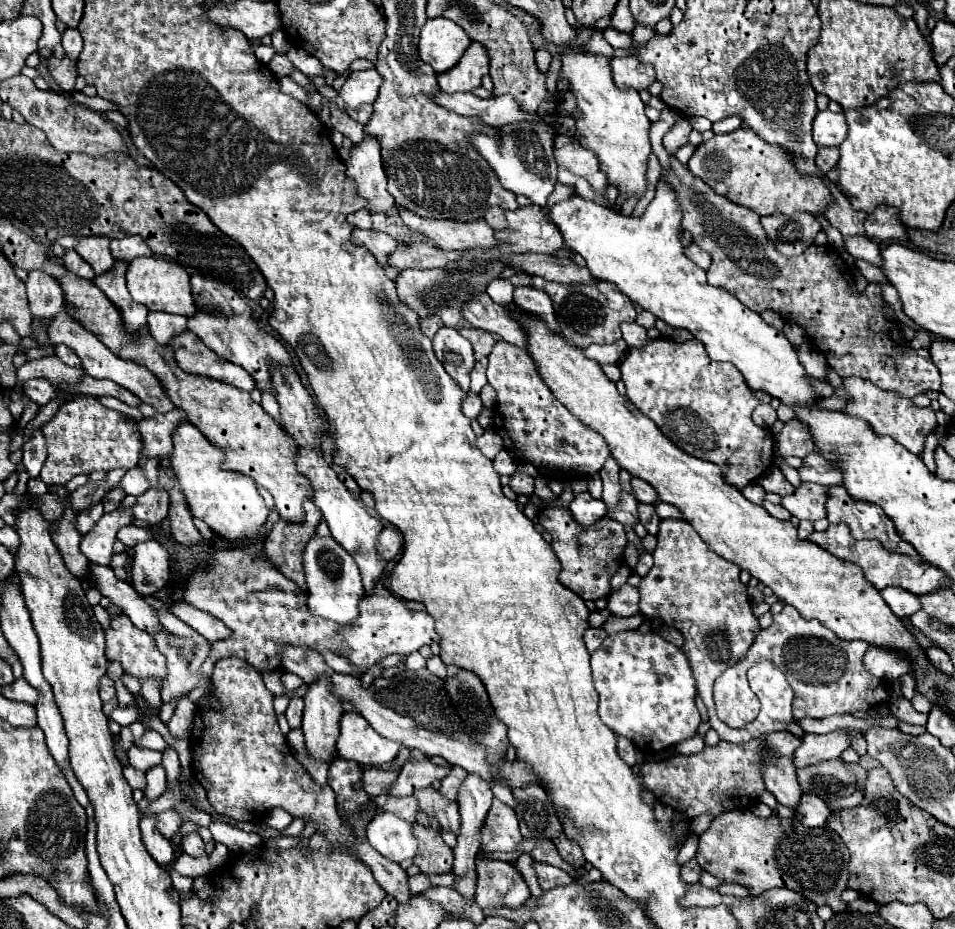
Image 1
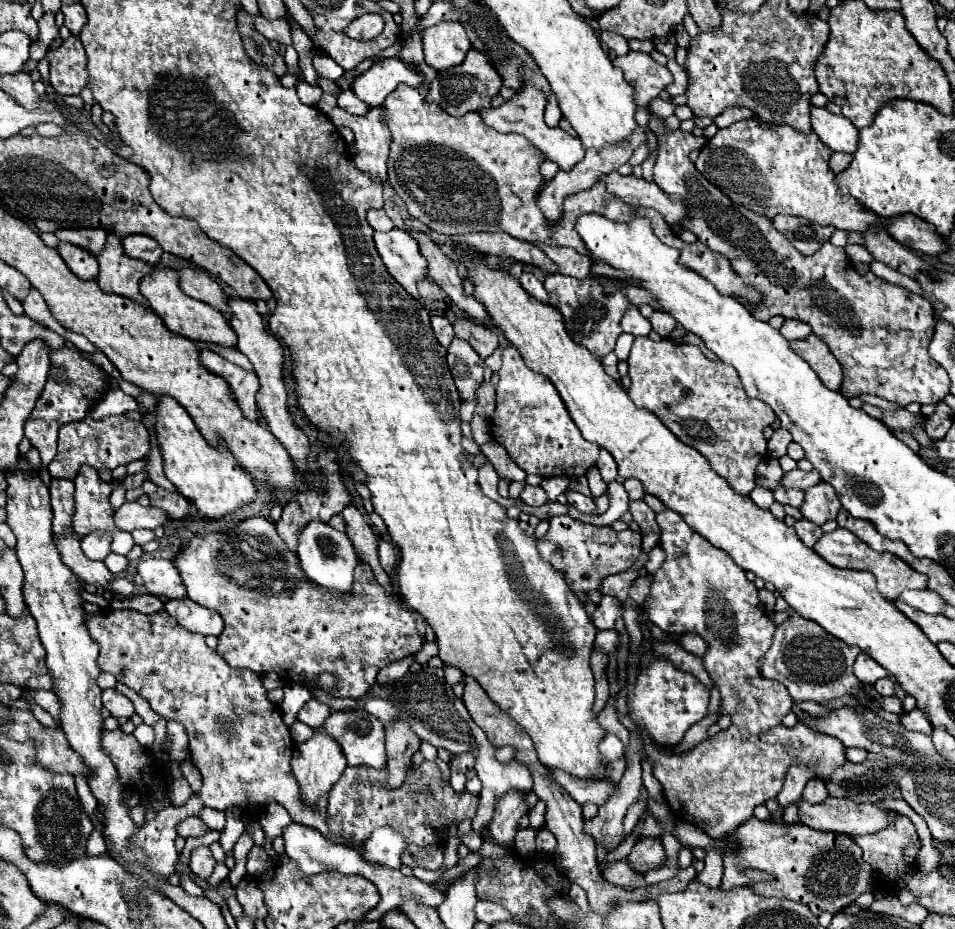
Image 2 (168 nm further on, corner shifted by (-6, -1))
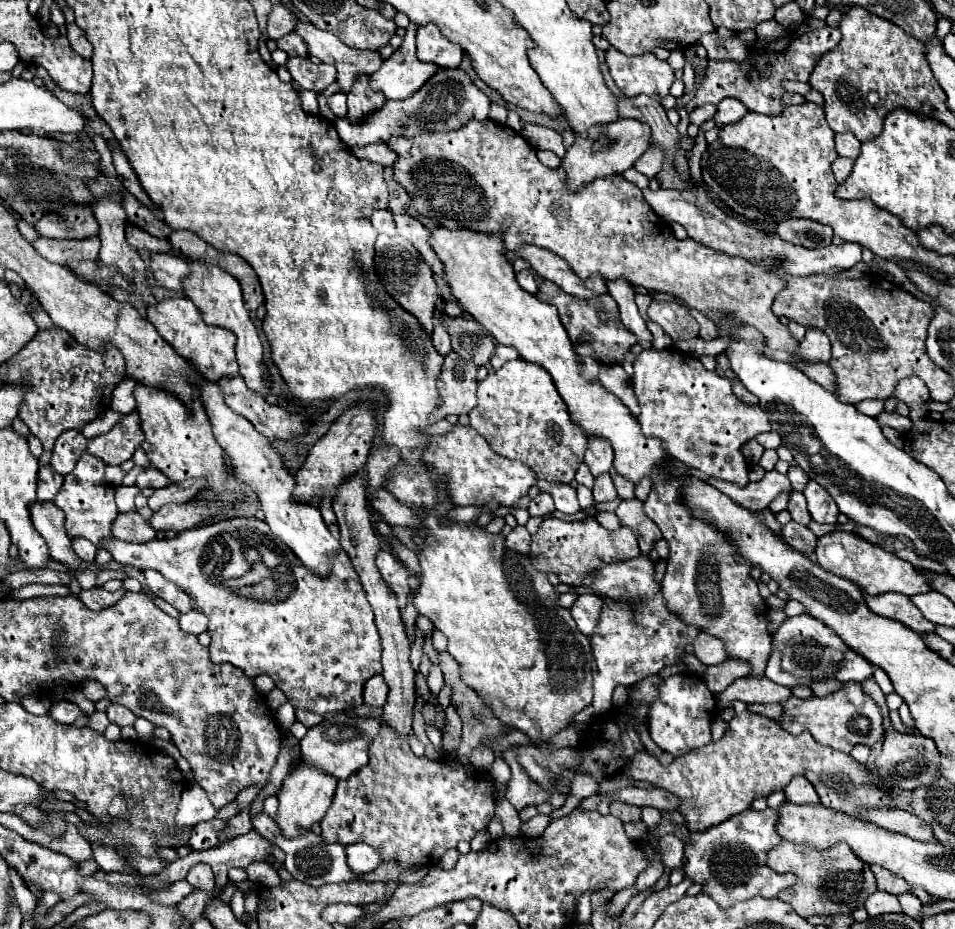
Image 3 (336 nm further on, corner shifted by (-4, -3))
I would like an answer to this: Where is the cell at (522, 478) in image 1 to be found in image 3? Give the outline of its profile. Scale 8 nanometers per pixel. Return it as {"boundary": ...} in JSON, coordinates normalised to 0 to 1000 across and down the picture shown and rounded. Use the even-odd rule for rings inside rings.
{"boundary":[[[565,530],[559,538],[555,538],[553,551],[555,555],[574,555],[580,551],[580,538],[576,538],[576,532]]]}

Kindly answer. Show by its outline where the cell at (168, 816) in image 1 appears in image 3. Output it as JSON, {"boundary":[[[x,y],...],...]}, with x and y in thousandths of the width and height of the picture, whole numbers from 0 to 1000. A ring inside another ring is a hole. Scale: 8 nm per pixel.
{"boundary":[[[228,881],[218,883],[218,885],[209,885],[199,896],[199,911],[203,915],[226,913],[226,911],[230,911],[228,898],[232,896],[232,904],[235,904],[237,902],[237,891],[239,891],[239,885],[228,883]]]}

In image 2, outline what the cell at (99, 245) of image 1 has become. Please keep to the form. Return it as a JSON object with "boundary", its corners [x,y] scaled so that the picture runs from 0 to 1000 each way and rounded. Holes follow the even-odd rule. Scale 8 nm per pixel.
{"boundary":[[[63,248],[63,252],[59,252],[65,260],[73,260],[77,265],[84,265],[88,269],[92,269],[94,273],[103,276],[109,269],[113,250],[111,248]]]}

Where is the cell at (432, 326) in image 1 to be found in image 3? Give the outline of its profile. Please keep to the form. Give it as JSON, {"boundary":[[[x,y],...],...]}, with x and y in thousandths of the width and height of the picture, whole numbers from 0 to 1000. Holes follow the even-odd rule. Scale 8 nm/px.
{"boundary":[[[459,349],[454,353],[454,357],[452,357],[452,370],[454,370],[457,379],[463,381],[463,383],[467,383],[473,377],[471,375],[471,362],[469,362],[469,357],[467,357],[467,353],[463,349]]]}

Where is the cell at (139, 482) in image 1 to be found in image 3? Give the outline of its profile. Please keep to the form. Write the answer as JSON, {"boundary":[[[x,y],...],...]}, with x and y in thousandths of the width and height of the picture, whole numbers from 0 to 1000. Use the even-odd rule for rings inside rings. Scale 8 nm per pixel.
{"boundary":[[[114,440],[96,454],[90,456],[85,465],[91,471],[101,470],[115,464],[128,450],[127,446]]]}

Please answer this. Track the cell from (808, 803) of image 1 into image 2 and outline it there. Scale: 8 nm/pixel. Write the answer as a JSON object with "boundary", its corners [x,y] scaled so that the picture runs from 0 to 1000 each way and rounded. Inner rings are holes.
{"boundary":[[[850,840],[850,842],[846,842],[846,846],[842,848],[840,857],[842,857],[848,865],[859,865],[859,863],[863,863],[863,861],[865,861],[867,853],[865,853],[865,848],[863,848],[863,842],[861,842],[861,840]]]}

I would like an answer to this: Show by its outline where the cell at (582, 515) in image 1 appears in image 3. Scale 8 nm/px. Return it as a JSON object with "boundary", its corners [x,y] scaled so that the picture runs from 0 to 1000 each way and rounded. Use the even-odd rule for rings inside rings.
{"boundary":[[[563,519],[565,530],[574,530],[580,536],[582,549],[591,553],[603,553],[607,551],[607,543],[603,536],[603,525],[597,521],[576,521],[576,519]]]}

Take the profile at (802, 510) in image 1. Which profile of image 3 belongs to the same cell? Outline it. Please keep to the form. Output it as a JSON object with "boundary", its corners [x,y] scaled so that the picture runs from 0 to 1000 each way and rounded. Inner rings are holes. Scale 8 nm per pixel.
{"boundary":[[[852,517],[846,519],[842,534],[846,538],[846,549],[850,553],[850,558],[859,564],[873,564],[875,555],[877,555],[877,545],[873,543],[871,534]]]}

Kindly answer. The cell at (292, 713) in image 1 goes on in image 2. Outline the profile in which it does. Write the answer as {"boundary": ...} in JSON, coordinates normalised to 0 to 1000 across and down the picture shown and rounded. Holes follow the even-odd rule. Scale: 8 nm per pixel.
{"boundary":[[[325,751],[312,766],[312,775],[323,779],[325,784],[333,784],[339,779],[339,775],[346,771],[346,762],[331,751]]]}

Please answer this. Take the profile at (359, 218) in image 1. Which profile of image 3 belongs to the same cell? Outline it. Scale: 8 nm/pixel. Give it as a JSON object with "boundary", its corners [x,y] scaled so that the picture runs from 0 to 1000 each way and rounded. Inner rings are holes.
{"boundary":[[[394,226],[390,230],[390,243],[398,250],[398,252],[406,252],[413,254],[415,252],[415,243],[413,243],[413,233],[408,226]]]}

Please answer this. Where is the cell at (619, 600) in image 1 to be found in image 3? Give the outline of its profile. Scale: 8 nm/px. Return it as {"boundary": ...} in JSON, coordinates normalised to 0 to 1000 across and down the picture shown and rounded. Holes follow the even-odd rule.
{"boundary":[[[622,639],[605,642],[603,648],[597,652],[597,661],[603,667],[605,678],[609,682],[618,685],[618,680],[622,680],[628,654],[630,654],[630,646],[626,646],[626,642],[622,642]]]}

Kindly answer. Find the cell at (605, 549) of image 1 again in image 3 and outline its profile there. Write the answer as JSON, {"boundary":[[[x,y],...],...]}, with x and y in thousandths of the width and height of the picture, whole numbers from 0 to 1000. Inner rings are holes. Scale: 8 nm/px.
{"boundary":[[[570,558],[563,573],[557,577],[555,586],[555,605],[565,616],[580,616],[588,629],[607,631],[609,624],[624,611],[632,607],[643,607],[649,603],[666,601],[670,596],[666,577],[660,568],[651,566],[645,573],[630,568],[624,558],[612,558],[603,562],[591,562],[582,558]]]}

